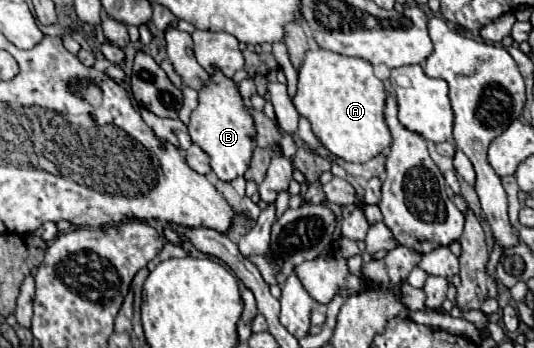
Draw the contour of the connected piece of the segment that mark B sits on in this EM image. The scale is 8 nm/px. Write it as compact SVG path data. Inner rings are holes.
M213 72L207 84L199 88L199 106L191 112L189 134L191 140L209 154L211 168L223 182L247 172L251 164L251 148L255 148L257 124L239 94L239 84L233 78L223 76L223 72Z

